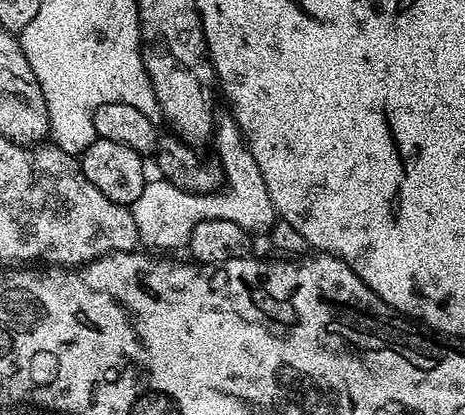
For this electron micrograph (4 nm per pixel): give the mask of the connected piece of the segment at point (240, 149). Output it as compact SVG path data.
M223 115L217 118L213 145L218 152L216 160L222 166L224 184L221 189L212 193L189 193L180 191L180 187L172 187L172 183L167 181L150 179L142 197L129 206L132 219L136 219L139 242L147 250L185 250L196 225L208 219L228 219L230 223L236 223L236 227L244 227L251 235L269 234L276 220L274 204L268 195L268 187L264 187L264 175L260 175L260 167L256 167L256 159L252 159L252 151L246 146L233 117Z

